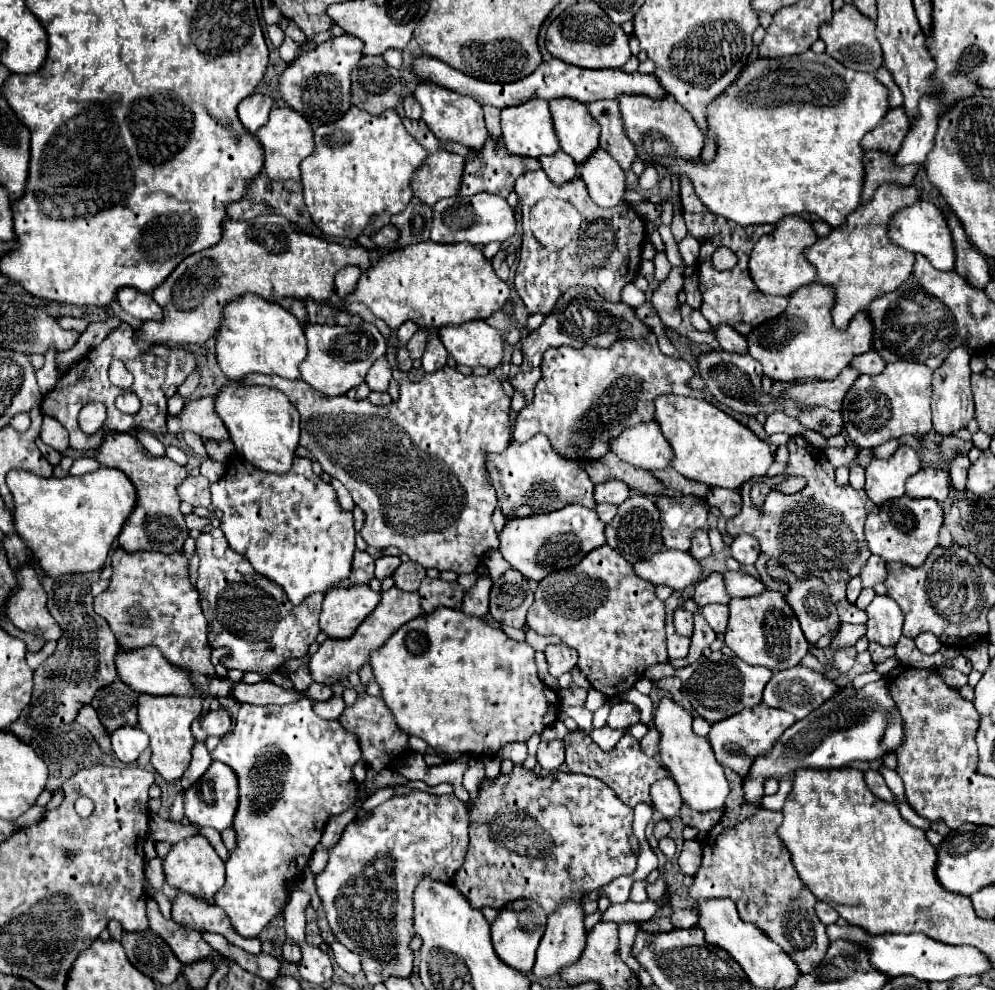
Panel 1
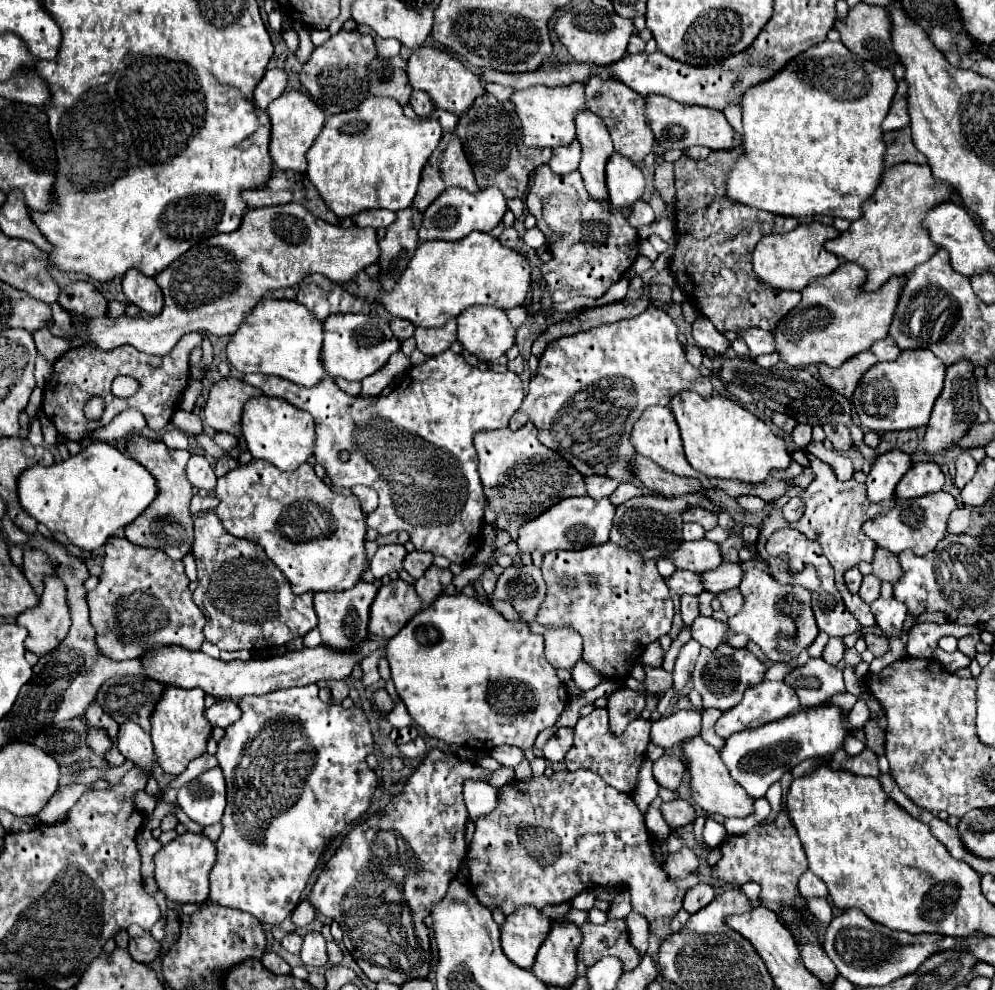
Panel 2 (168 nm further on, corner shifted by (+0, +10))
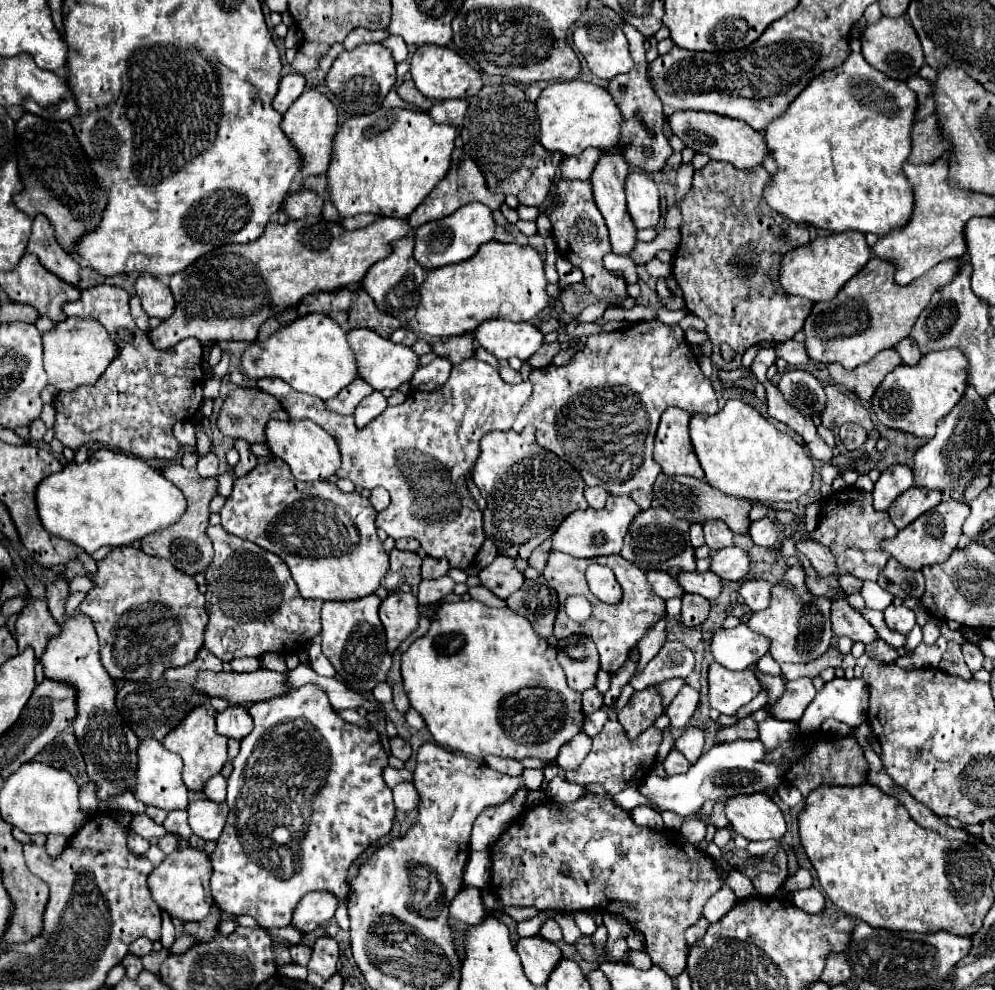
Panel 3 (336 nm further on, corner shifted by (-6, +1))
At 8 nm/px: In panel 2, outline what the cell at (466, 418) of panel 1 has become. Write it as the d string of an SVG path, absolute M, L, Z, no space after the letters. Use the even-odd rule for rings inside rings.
M445 350L439 356L425 360L421 366L413 366L409 376L403 378L389 396L363 398L349 396L335 386L333 378L325 378L313 388L297 386L285 382L283 378L269 378L267 374L245 374L243 378L255 388L261 388L263 394L271 398L281 398L301 410L307 410L317 426L315 440L315 458L325 468L327 476L335 486L351 488L355 484L365 484L377 490L379 510L367 514L367 526L379 534L405 530L415 544L415 550L431 552L449 558L453 564L467 564L483 544L483 506L487 498L477 474L477 454L473 448L473 436L479 430L505 428L509 418L519 410L525 392L521 376L513 372L493 372L479 370L477 366L467 364L463 354ZM343 450L351 452L347 462L339 460Z

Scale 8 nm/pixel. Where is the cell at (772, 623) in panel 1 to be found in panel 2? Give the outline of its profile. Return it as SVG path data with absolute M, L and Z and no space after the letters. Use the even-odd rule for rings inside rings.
M749 568L743 572L739 586L745 596L745 604L739 614L729 618L729 626L735 632L743 632L755 642L769 660L789 662L801 654L819 634L817 622L811 608L811 592L803 586L785 586L779 584L769 572L759 568Z

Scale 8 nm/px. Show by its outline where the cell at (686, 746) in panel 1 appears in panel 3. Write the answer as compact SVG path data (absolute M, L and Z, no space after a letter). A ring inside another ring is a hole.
M765 793L735 795L725 803L725 815L731 831L749 841L781 839L785 833L785 819L781 809Z

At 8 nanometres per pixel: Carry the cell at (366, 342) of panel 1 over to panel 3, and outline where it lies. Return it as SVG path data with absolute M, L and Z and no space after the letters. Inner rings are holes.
M351 329L347 331L347 341L353 349L355 363L357 363L357 377L369 383L373 389L397 389L399 385L411 381L415 369L419 367L419 357L411 351L411 347L395 345L393 341L381 337L371 329Z

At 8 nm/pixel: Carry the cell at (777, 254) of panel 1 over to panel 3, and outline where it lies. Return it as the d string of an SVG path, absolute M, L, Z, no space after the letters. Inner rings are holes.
M845 231L845 233L831 233L827 237L817 237L803 247L791 249L781 259L779 285L789 295L805 297L813 303L829 301L837 295L837 291L845 285L845 281L849 281L865 267L869 259L871 259L869 245L865 241L865 235L859 231Z

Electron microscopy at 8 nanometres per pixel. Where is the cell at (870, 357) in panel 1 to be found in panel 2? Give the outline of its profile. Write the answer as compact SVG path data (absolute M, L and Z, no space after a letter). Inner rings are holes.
M889 336L883 338L883 340L879 340L879 342L875 342L871 350L873 350L873 354L879 360L895 360L901 354L901 348Z

